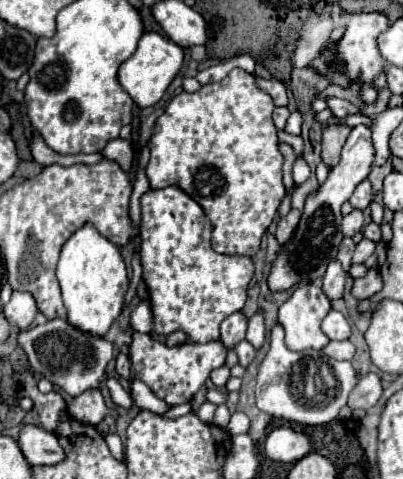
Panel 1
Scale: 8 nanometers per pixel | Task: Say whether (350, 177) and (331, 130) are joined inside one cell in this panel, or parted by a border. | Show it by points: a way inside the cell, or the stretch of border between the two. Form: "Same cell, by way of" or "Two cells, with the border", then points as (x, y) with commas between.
Two cells, with the border (331, 169), (334, 166), (337, 166), (338, 162), (340, 162), (344, 144), (346, 143), (346, 140), (348, 139), (350, 132), (353, 130), (353, 127)

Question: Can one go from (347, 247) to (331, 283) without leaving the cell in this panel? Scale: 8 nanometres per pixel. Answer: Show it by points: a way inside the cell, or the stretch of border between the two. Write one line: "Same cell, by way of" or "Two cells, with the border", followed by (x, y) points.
Two cells, with the border (337, 259), (340, 261), (340, 264), (343, 267), (346, 276)

